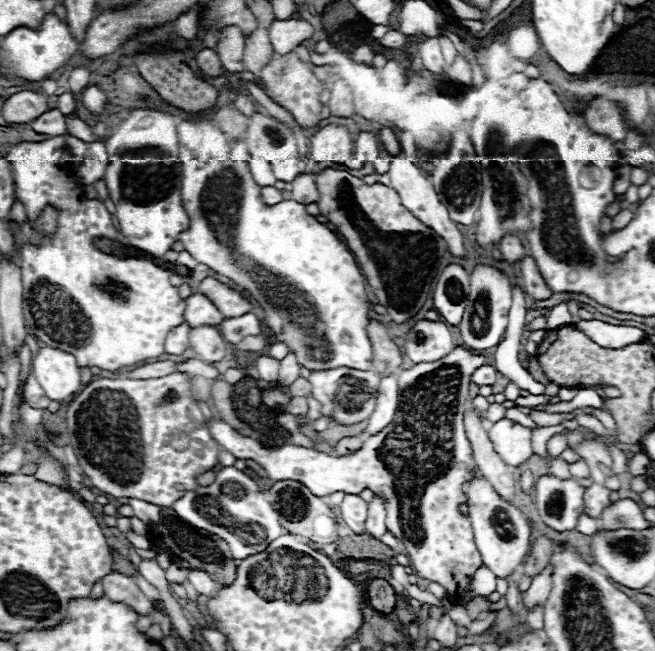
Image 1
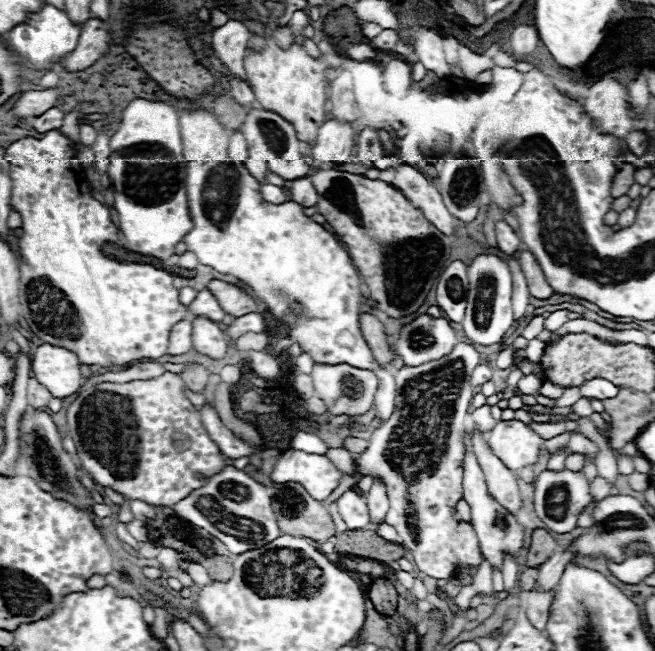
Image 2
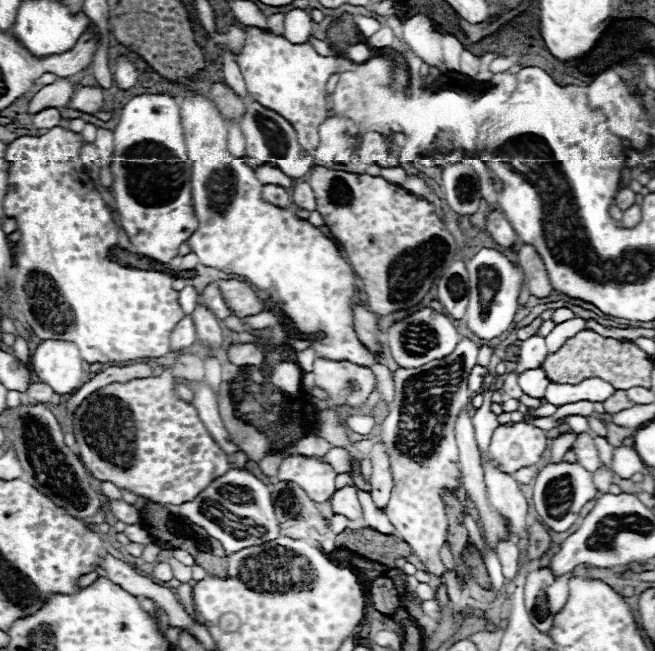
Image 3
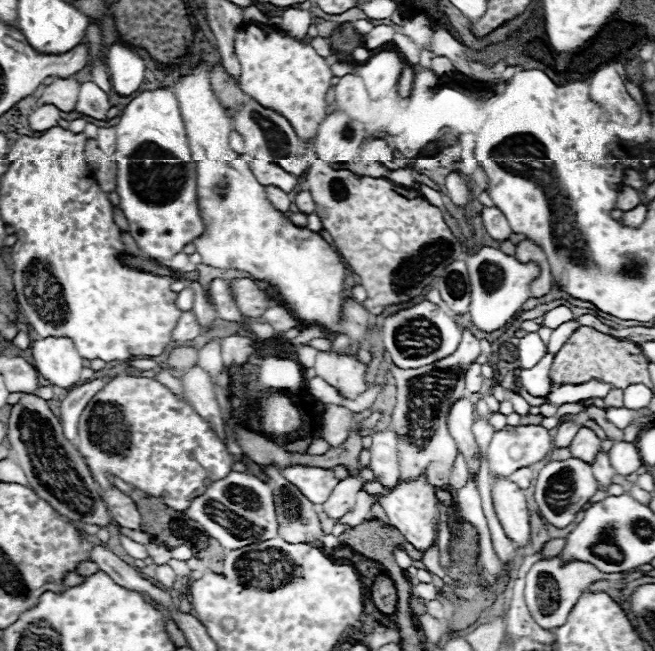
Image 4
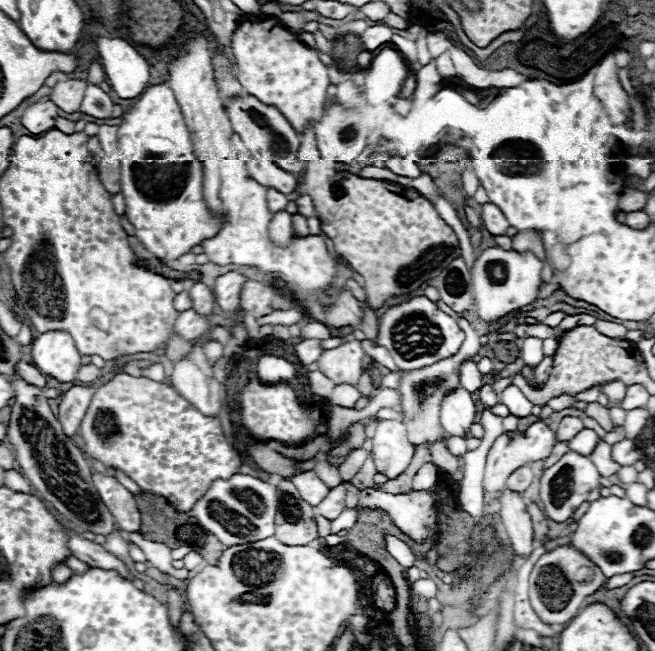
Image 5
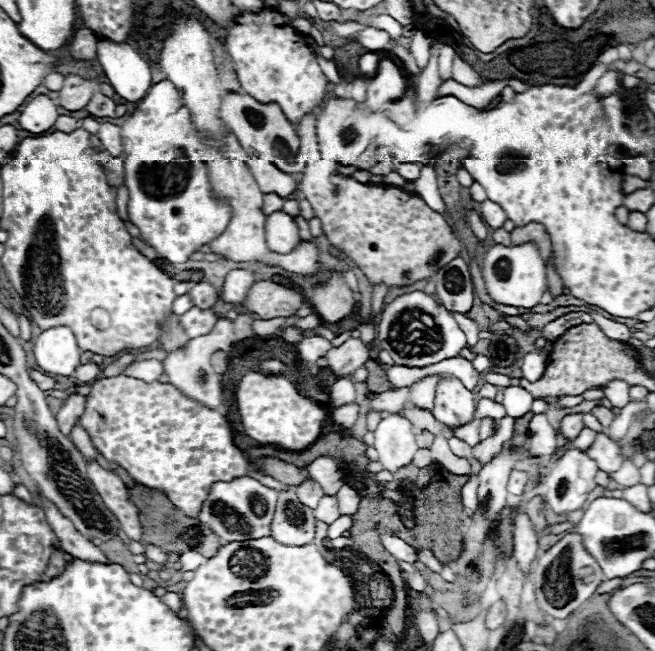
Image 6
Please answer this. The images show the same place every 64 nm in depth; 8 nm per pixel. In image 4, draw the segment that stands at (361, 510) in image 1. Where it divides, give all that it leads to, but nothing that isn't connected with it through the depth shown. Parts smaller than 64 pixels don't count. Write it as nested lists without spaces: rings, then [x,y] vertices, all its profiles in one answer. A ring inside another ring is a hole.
[[[362,468],[356,478],[346,478],[346,480],[342,480],[342,482],[338,482],[336,488],[332,490],[332,496],[328,496],[328,500],[322,504],[322,510],[324,510],[330,518],[340,518],[340,516],[344,516],[348,510],[354,508],[358,490],[360,490],[366,482],[372,482],[372,480],[374,480],[374,472],[372,472],[370,468]]]

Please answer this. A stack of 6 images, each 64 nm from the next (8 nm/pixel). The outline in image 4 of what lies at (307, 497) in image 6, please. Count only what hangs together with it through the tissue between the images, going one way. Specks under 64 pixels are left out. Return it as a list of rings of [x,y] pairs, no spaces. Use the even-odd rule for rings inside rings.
[[[290,466],[282,472],[282,476],[288,482],[296,484],[300,488],[300,492],[304,492],[304,496],[308,496],[308,500],[312,500],[314,504],[324,502],[334,488],[334,484],[332,484],[334,472],[326,470],[326,468]]]

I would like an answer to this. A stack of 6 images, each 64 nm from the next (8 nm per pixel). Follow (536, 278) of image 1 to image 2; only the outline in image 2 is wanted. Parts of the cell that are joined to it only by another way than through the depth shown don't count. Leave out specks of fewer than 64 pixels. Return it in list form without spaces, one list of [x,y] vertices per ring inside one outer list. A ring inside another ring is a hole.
[[[522,250],[520,252],[520,266],[522,266],[522,272],[526,276],[526,282],[528,282],[528,290],[534,298],[550,298],[554,292],[550,288],[550,284],[546,282],[546,276],[536,260],[536,256],[532,256],[532,252],[528,250]]]

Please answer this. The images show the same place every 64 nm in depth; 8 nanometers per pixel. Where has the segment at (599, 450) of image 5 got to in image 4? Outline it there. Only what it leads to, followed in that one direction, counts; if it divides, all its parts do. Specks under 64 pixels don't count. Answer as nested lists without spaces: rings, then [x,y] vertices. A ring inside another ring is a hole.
[[[598,452],[596,460],[594,460],[594,476],[598,478],[600,484],[610,484],[612,476],[616,474],[614,466],[610,464],[610,458],[606,452]]]

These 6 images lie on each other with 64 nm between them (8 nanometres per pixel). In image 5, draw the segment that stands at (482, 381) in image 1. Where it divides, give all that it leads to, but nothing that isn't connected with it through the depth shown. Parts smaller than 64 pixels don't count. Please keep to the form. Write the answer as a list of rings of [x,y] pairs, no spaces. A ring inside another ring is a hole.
[[[466,360],[464,364],[460,364],[460,372],[458,372],[460,384],[468,390],[468,392],[476,392],[482,386],[482,374],[476,368],[476,362]]]

